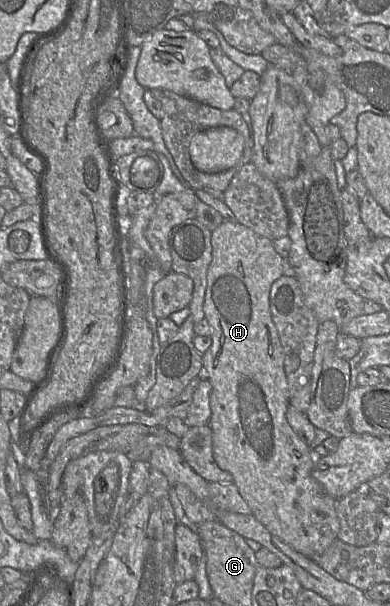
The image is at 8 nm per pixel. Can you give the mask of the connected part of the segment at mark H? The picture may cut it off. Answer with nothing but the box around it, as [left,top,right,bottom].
[202,220,340,559]

